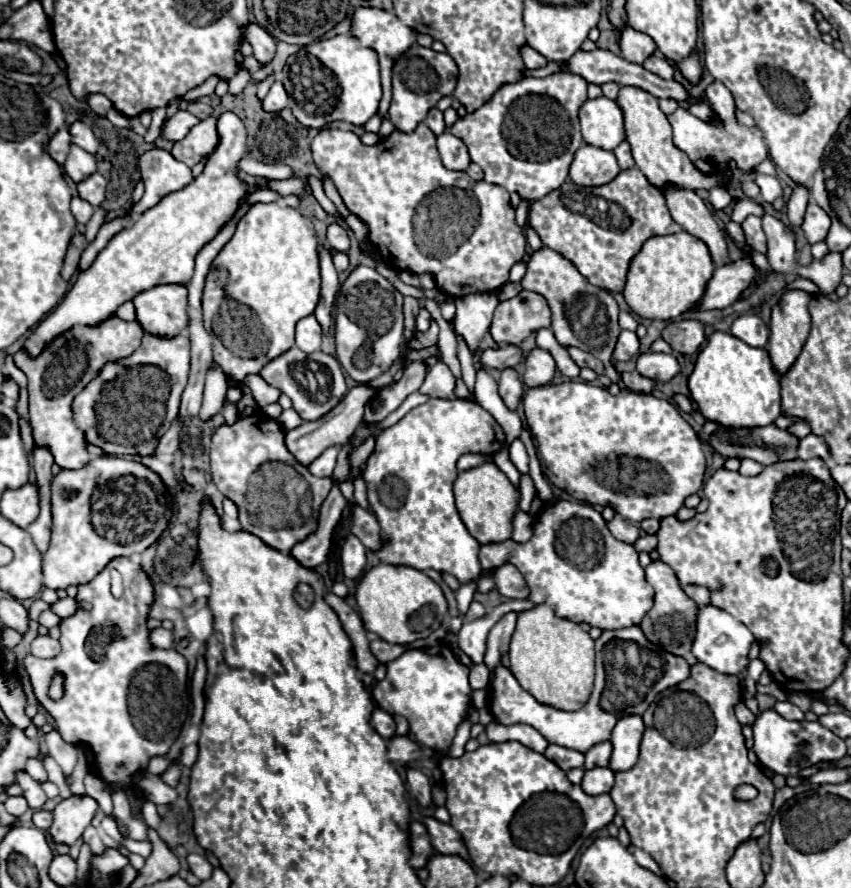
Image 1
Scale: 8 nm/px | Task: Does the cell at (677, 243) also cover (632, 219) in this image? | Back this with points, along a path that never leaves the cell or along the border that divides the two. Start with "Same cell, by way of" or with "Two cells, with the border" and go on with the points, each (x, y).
Two cells, with the border (622, 294), (631, 259), (637, 255), (639, 249), (642, 249), (643, 243), (651, 237), (679, 233), (682, 230)

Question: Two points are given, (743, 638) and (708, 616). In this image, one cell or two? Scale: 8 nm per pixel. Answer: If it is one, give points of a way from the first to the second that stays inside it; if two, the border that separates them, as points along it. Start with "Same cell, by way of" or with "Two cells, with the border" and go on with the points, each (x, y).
Same cell, by way of (726, 626)

